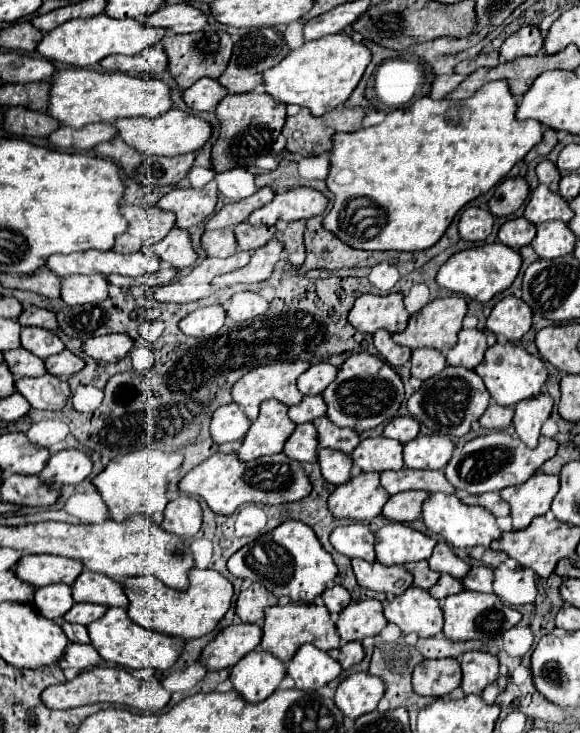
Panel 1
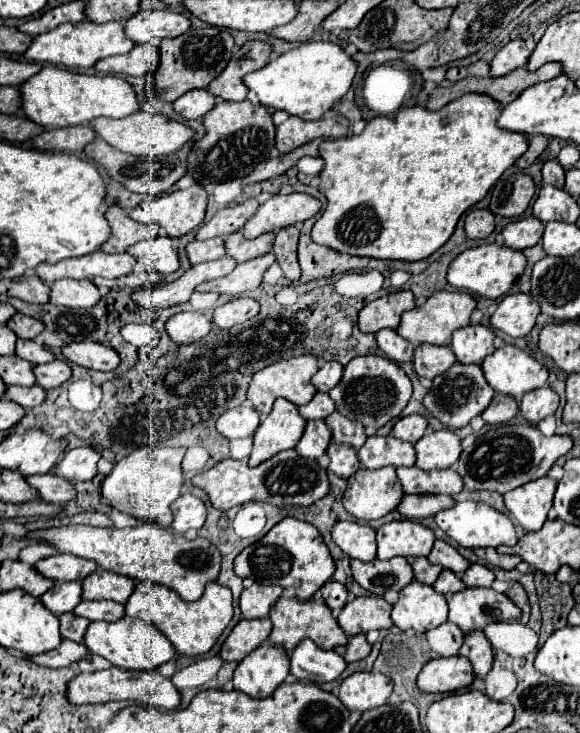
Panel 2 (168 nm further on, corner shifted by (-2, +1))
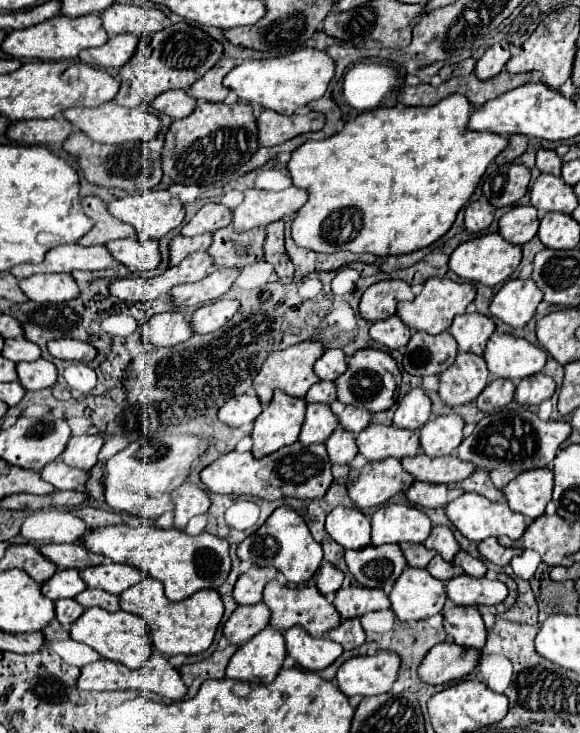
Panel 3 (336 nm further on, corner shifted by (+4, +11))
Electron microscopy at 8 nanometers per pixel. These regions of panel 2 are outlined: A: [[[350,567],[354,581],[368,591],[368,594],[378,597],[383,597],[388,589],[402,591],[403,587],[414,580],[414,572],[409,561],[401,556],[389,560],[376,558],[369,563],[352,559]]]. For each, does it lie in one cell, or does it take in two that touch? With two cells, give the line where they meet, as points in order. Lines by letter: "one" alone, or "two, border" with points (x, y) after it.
A: one

